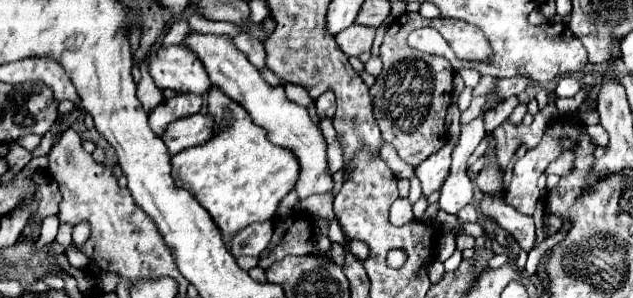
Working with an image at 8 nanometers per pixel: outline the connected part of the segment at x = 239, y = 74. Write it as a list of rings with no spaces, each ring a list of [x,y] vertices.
[[[195,33],[183,39],[183,45],[191,49],[203,63],[209,79],[217,85],[229,99],[237,101],[251,117],[251,121],[267,131],[267,139],[273,145],[287,147],[299,161],[299,179],[297,193],[301,199],[313,193],[327,193],[333,189],[333,175],[327,169],[327,145],[319,125],[311,119],[305,107],[289,101],[283,87],[271,87],[259,73],[255,65],[233,45],[233,39],[227,35],[203,35]]]

